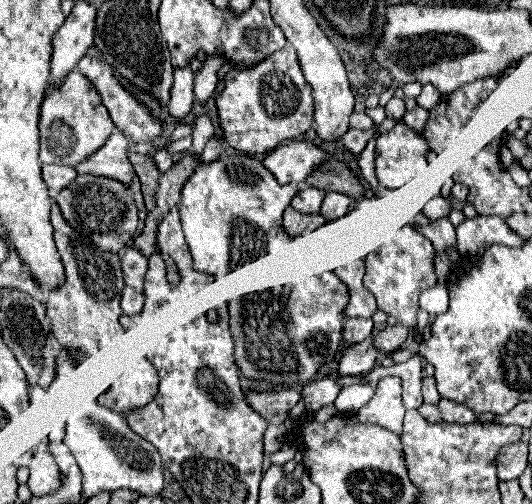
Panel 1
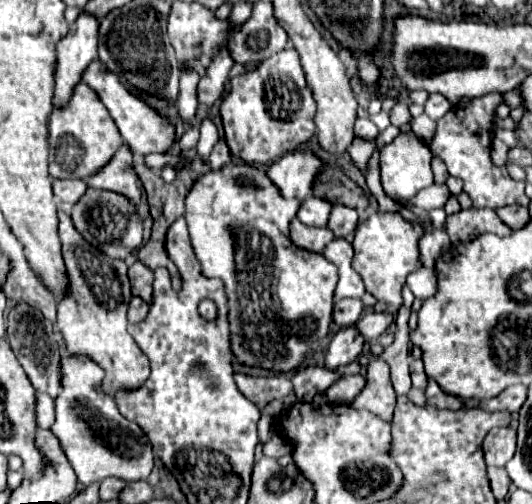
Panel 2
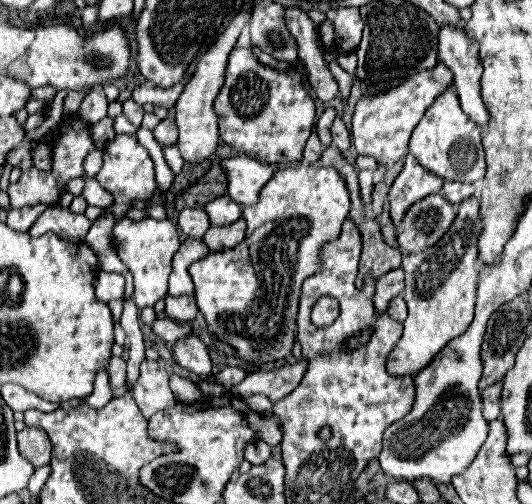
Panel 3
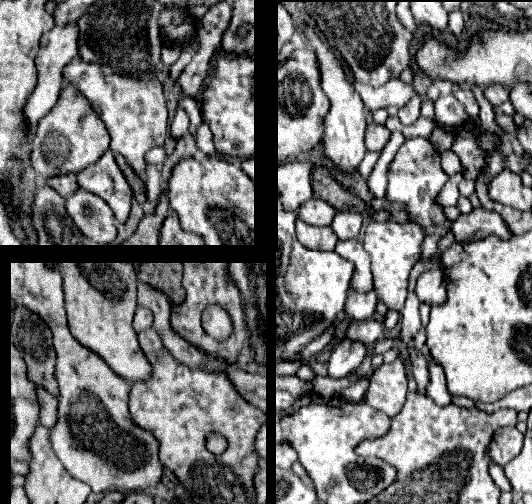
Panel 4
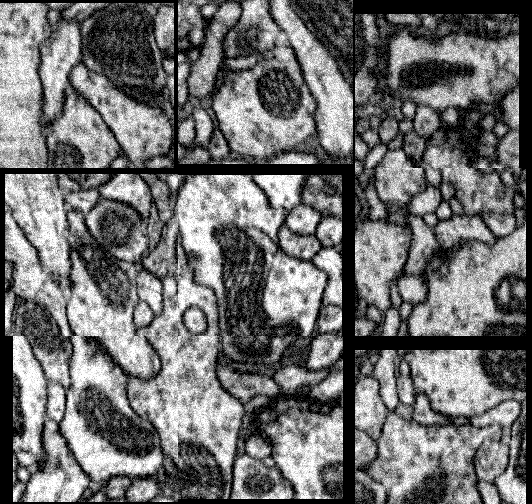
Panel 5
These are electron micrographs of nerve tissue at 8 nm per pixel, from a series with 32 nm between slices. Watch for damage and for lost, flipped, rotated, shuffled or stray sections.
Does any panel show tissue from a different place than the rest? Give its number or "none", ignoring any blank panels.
none

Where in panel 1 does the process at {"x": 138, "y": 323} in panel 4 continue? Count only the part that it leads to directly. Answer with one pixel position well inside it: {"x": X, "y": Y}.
{"x": 132, "y": 299}

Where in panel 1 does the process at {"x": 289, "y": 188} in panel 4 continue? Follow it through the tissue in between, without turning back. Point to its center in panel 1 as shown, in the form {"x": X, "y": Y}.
{"x": 291, "y": 163}

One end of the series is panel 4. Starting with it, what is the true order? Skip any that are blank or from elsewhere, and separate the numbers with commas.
4, 3, 5, 2, 1

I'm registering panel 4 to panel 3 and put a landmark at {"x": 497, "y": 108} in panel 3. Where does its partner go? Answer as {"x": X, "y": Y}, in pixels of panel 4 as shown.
{"x": 21, "y": 101}

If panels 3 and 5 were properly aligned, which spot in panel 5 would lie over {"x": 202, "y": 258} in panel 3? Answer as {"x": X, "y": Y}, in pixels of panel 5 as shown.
{"x": 317, "y": 267}

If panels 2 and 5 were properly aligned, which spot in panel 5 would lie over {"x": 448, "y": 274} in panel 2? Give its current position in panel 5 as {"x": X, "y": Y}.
{"x": 438, "y": 280}

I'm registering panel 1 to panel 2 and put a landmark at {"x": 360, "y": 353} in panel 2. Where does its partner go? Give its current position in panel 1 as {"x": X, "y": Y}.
{"x": 370, "y": 368}

